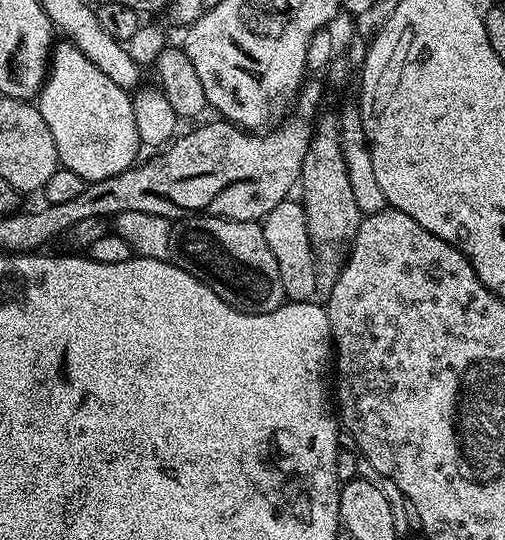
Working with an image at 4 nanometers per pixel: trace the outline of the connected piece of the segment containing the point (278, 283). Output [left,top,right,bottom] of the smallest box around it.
[168,216,286,314]

